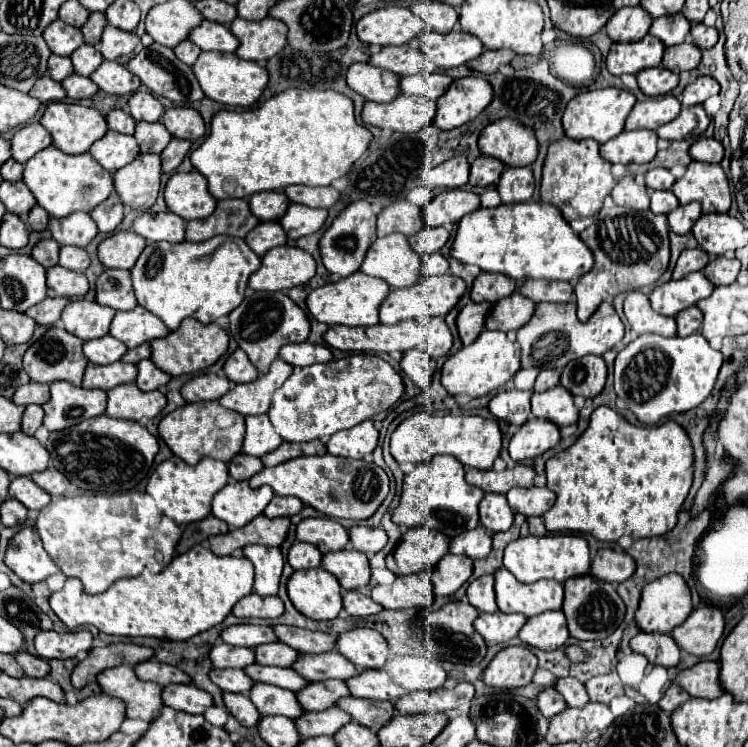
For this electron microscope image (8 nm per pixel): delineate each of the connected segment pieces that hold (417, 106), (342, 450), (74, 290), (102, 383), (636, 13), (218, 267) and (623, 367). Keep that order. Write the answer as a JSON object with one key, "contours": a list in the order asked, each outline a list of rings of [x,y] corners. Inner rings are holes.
{"contours":[[[[400,94],[396,100],[388,104],[366,102],[362,110],[362,122],[410,134],[422,130],[434,118],[434,114],[436,114],[436,102],[426,100],[424,96]]],[[[364,420],[354,428],[334,434],[326,446],[332,456],[366,458],[368,454],[374,452],[376,444],[378,444],[378,430],[372,420]]],[[[62,266],[48,270],[48,296],[80,298],[88,292],[88,278],[82,272],[72,272]]],[[[112,362],[106,366],[100,364],[88,364],[86,372],[84,372],[84,380],[82,386],[84,388],[102,388],[102,390],[110,390],[118,384],[128,384],[136,380],[136,366],[134,364],[126,364],[126,362]]],[[[628,6],[618,12],[620,14],[614,14],[606,26],[606,32],[612,42],[636,42],[646,36],[652,18],[644,8]]],[[[216,236],[204,242],[148,242],[136,260],[132,272],[132,284],[138,298],[138,304],[152,314],[156,314],[170,330],[176,330],[180,322],[188,316],[210,324],[220,316],[228,316],[244,300],[244,290],[252,272],[260,268],[260,256],[256,256],[242,238],[234,236]]],[[[642,334],[618,352],[614,360],[614,390],[642,424],[656,424],[668,414],[700,406],[712,392],[720,366],[722,352],[712,350],[702,334],[688,338]]]]}

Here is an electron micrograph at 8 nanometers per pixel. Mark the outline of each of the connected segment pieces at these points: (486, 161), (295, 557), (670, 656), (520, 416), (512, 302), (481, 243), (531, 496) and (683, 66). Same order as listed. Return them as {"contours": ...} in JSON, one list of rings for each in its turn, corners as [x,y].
{"contours":[[[[478,156],[470,168],[470,184],[472,186],[490,186],[496,184],[500,174],[504,172],[504,164],[492,156]]],[[[294,542],[290,552],[288,552],[288,562],[294,570],[304,570],[304,568],[318,568],[322,562],[322,552],[316,550],[312,544],[304,542]]],[[[640,632],[630,640],[630,648],[648,658],[650,664],[656,666],[678,666],[680,662],[680,646],[670,638],[670,634],[662,632]]],[[[522,390],[500,392],[490,400],[488,410],[500,420],[522,426],[530,416],[530,396],[532,392],[522,392]]],[[[514,292],[508,298],[502,298],[496,302],[486,318],[486,328],[488,330],[518,330],[522,328],[534,314],[534,302],[524,298],[520,292]]],[[[532,199],[522,204],[478,208],[466,214],[458,224],[450,254],[464,264],[476,264],[484,272],[500,272],[514,280],[574,280],[584,276],[594,264],[592,252],[574,236],[562,212],[552,204]]],[[[512,488],[506,494],[510,506],[514,512],[520,512],[524,516],[542,516],[548,512],[556,500],[556,494],[550,488]]],[[[682,42],[678,46],[666,48],[664,58],[662,58],[662,66],[672,72],[692,70],[698,64],[700,64],[700,48],[694,46],[692,42]]]]}

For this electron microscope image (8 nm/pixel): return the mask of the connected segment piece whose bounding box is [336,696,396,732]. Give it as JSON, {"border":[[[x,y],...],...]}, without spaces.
{"border":[[[344,696],[336,702],[336,706],[352,716],[354,722],[370,728],[370,730],[380,730],[394,714],[392,702],[372,702],[364,698],[354,698],[354,696]]]}

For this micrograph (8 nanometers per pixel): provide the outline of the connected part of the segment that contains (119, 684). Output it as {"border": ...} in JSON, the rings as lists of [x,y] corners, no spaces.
{"border":[[[114,666],[102,670],[96,676],[102,692],[108,696],[116,696],[126,704],[128,718],[140,718],[150,722],[158,710],[162,708],[160,690],[162,686],[154,682],[142,682],[134,674],[134,666]]]}

